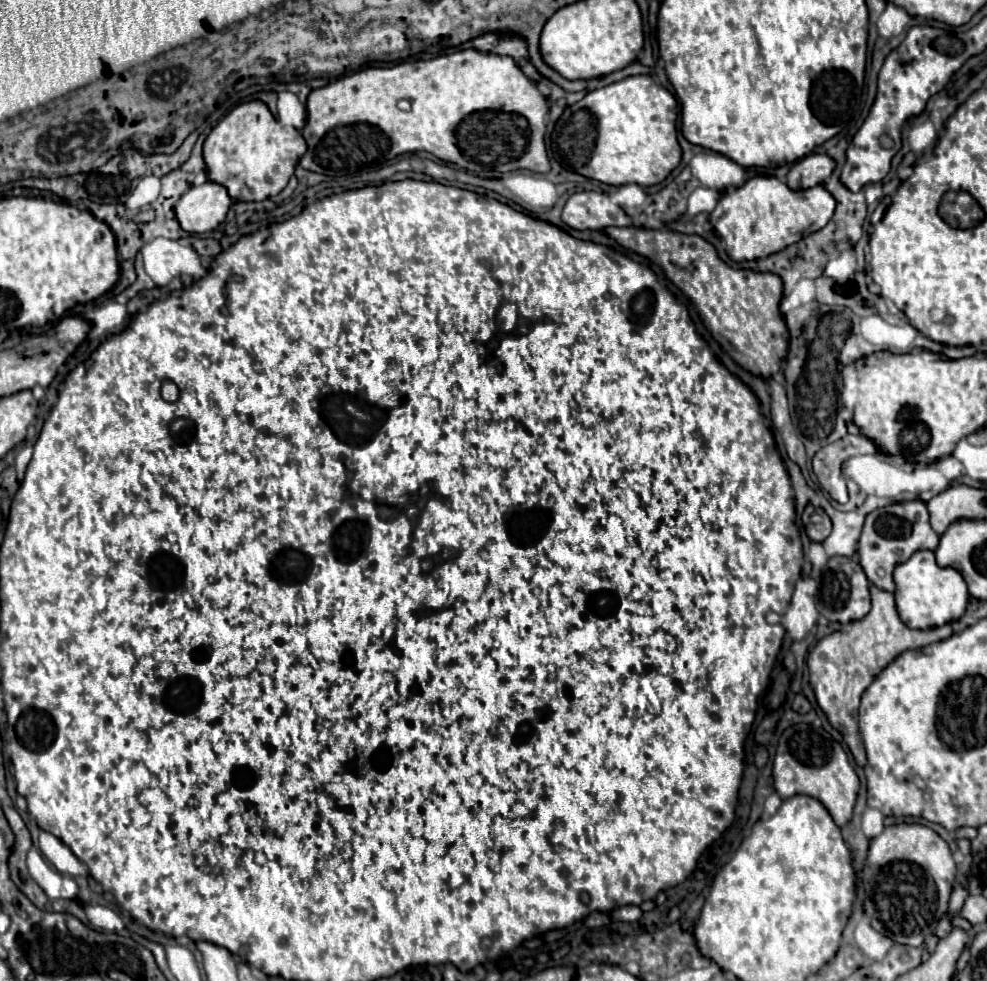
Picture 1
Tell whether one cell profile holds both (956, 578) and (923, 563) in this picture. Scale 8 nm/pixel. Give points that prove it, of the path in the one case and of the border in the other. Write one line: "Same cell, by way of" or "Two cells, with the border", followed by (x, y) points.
Same cell, by way of (939, 576)

